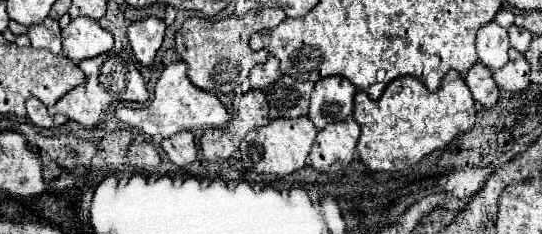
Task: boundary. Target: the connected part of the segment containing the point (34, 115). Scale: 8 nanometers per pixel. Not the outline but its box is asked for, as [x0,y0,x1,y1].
[27,99,67,127]

